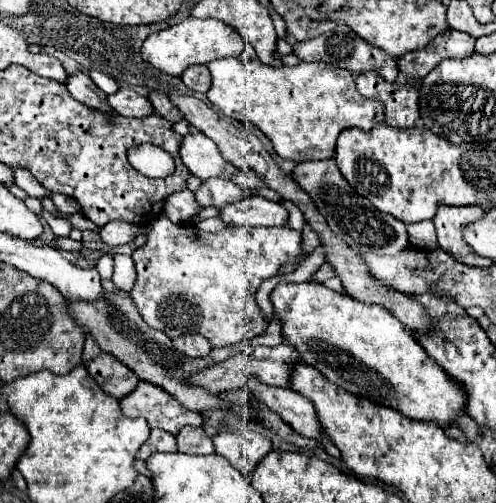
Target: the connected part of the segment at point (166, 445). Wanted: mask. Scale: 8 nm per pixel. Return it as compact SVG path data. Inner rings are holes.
M153 429L149 439L143 443L143 447L139 449L137 453L137 459L145 461L151 453L157 453L157 451L177 451L177 441L175 437L171 437L169 433L161 431L161 429Z

